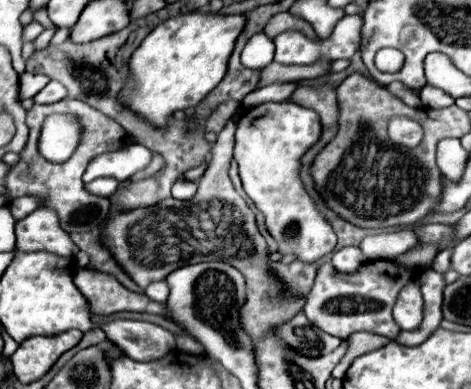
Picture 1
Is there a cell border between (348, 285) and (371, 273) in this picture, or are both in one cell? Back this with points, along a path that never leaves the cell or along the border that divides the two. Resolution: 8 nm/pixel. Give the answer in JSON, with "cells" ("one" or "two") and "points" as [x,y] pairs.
{"cells":"one","points":[[361,291]]}

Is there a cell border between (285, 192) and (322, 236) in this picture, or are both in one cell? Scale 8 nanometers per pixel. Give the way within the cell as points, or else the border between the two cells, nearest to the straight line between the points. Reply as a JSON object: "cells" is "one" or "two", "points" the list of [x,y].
{"cells":"one","points":[[308,210]]}

